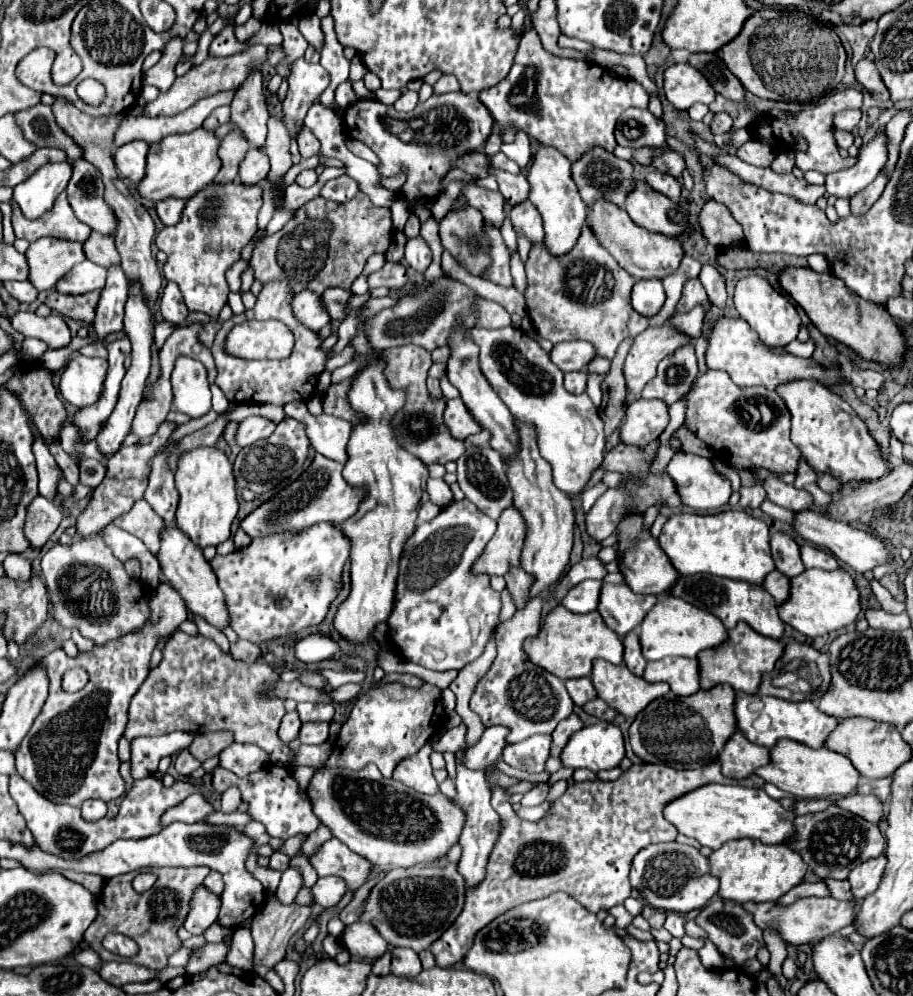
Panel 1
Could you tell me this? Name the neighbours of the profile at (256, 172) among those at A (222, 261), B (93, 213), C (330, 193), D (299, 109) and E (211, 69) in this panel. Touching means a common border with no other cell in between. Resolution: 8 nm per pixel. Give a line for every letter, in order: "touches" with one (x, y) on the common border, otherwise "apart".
A: touches (248, 184)
B: apart
C: apart
D: apart
E: apart

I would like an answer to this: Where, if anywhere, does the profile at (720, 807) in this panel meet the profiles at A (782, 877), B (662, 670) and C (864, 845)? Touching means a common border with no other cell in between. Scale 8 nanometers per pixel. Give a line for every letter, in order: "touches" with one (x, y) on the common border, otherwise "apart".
A: touches (752, 839)
B: apart
C: touches (794, 831)

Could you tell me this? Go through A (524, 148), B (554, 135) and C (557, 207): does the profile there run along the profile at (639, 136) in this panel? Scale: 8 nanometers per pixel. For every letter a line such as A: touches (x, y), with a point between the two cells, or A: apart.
A: apart
B: touches (619, 118)
C: apart

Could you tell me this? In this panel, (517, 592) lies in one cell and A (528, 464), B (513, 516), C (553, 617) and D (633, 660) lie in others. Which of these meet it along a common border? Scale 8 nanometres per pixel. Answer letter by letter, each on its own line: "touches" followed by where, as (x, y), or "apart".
A: touches (533, 579)
B: touches (510, 568)
C: apart
D: apart

